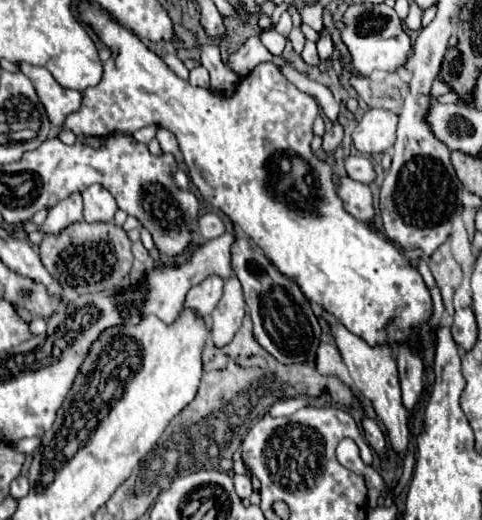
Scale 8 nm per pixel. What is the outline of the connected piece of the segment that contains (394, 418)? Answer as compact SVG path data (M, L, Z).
M322 311L320 317L328 323L332 335L334 335L334 343L336 343L336 347L338 347L338 351L340 351L340 355L342 355L348 371L350 371L354 387L366 399L370 399L374 411L384 421L392 449L398 451L400 455L404 455L406 445L408 445L408 427L406 427L408 411L400 403L400 379L398 379L394 353L388 351L388 347L368 347L368 343L364 343L364 339L360 339L358 335L352 335L346 327L340 327L340 323L332 323L332 315L328 315L328 311Z

